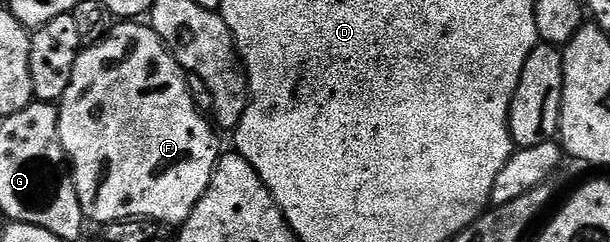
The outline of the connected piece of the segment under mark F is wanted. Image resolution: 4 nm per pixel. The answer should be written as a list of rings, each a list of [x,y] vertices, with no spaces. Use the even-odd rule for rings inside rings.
[[[120,22],[112,31],[96,44],[89,44],[78,54],[74,62],[74,74],[70,78],[70,86],[66,86],[66,94],[58,102],[60,110],[60,137],[64,154],[70,161],[72,178],[76,181],[78,198],[85,217],[97,226],[103,226],[115,220],[125,220],[135,216],[143,216],[145,220],[154,220],[157,225],[176,224],[183,226],[190,218],[194,206],[206,194],[210,186],[210,178],[216,169],[216,161],[222,155],[220,144],[216,141],[217,129],[210,123],[209,117],[196,107],[194,98],[188,89],[188,76],[180,63],[172,57],[172,52],[164,44],[164,39],[151,26],[144,22]]]

